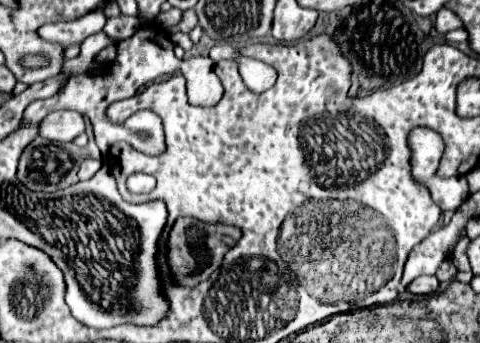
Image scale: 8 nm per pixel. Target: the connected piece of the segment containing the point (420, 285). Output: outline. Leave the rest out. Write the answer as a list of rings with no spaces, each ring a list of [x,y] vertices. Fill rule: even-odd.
[[[420,276],[408,286],[408,290],[414,292],[414,294],[422,294],[424,296],[424,294],[434,294],[438,286],[440,286],[440,282],[438,282],[436,276]]]

